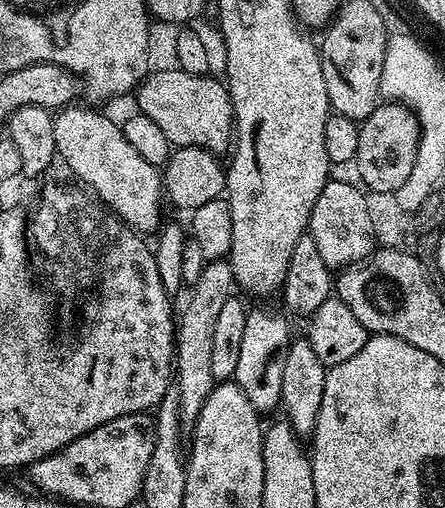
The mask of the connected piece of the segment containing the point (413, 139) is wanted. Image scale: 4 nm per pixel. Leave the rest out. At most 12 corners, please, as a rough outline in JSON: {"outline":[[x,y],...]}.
{"outline":[[385,100],[359,127],[355,167],[396,192],[419,162],[417,115]]}

